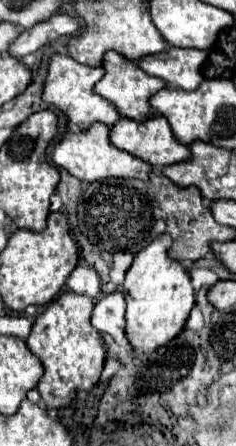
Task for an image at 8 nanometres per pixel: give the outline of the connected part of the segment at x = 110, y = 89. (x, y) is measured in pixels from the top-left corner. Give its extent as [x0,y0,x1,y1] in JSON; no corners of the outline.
[95,50,167,122]

